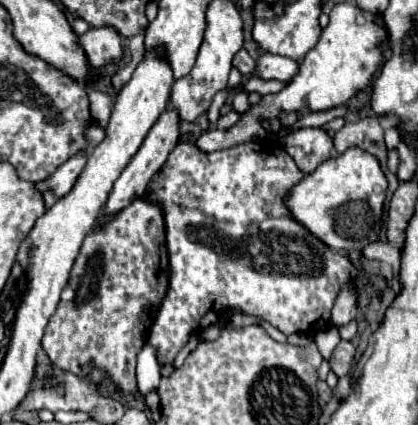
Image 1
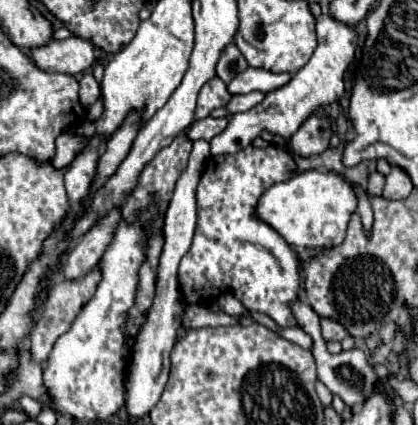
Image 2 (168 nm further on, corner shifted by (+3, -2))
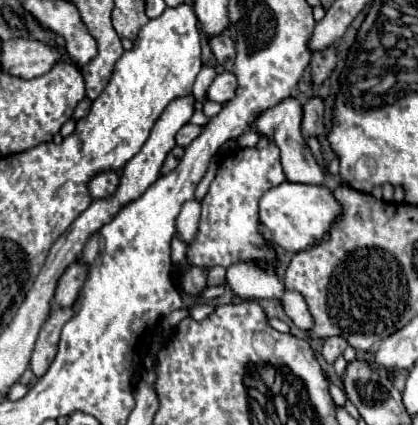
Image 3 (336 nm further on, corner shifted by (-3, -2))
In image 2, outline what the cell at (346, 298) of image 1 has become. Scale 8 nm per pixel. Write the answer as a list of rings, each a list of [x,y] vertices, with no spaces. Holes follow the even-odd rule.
[[[321,319],[321,333],[323,333],[325,341],[329,341],[329,339],[343,341],[347,337],[345,327],[341,327],[341,323],[337,323],[335,319]]]

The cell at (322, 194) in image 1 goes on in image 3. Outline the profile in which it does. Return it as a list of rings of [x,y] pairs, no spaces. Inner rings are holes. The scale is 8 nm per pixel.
[[[285,181],[269,189],[259,201],[259,221],[269,229],[271,241],[291,253],[303,251],[315,241],[323,239],[339,211],[339,203],[333,199],[325,185],[301,185]]]

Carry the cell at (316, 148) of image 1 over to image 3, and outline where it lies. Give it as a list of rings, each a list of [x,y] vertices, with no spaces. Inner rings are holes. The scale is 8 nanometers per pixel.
[[[315,95],[303,103],[303,121],[301,121],[303,137],[317,137],[325,133],[323,125],[323,101]]]

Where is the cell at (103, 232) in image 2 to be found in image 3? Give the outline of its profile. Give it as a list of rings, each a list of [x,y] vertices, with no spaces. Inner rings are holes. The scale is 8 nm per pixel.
[[[71,263],[57,283],[57,289],[53,295],[53,305],[55,307],[71,307],[81,291],[85,277],[87,277],[85,267],[81,263]]]

